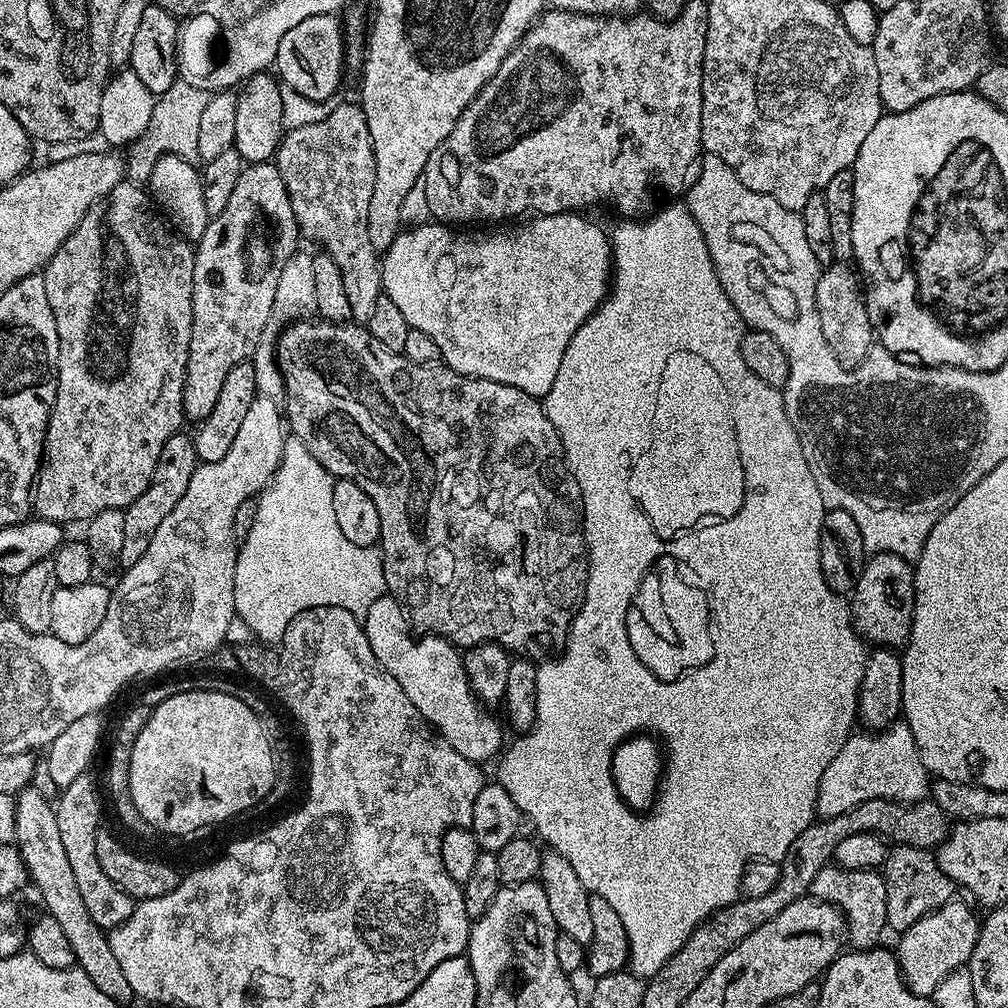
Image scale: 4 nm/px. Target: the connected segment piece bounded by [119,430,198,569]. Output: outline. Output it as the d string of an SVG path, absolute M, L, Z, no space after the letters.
M187 431L175 432L166 438L166 446L162 446L162 454L158 454L158 466L152 475L150 486L128 508L123 509L126 518L126 539L122 545L119 567L121 569L134 566L142 554L146 554L146 546L150 546L150 538L158 531L160 523L166 519L166 514L178 506L182 494L186 494L186 486L190 486L190 478L198 463L192 436Z

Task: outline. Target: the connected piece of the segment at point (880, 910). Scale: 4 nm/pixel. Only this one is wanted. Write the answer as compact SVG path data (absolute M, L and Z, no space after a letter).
M839 866L823 868L822 870L818 870L818 878L814 878L811 895L817 900L827 900L828 903L834 904L840 909L848 926L846 940L853 949L874 948L883 941L880 939L883 938L884 932L886 933L888 922L886 918L886 882L879 871L863 872L862 870L846 870Z

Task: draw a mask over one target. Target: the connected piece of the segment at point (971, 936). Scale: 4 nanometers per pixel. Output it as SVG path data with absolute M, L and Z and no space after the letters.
M953 902L926 914L914 926L899 933L900 941L894 945L894 951L908 989L919 996L935 997L938 986L948 975L967 965L974 942L978 942L980 922L981 917L975 916L966 905Z

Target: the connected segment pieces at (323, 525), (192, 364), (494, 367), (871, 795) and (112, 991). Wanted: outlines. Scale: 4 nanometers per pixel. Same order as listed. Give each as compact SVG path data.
M285 439L278 470L260 493L254 526L250 526L250 534L242 538L236 554L234 606L237 617L246 622L257 641L276 646L283 640L292 621L303 612L322 606L338 606L363 618L385 592L384 557L380 555L379 547L354 546L350 538L338 530L334 518L334 477L314 454L310 454L310 450L306 450L301 440Z
M275 163L248 164L244 167L226 210L209 219L206 234L202 234L202 238L194 244L192 329L184 383L184 415L189 421L199 422L208 417L210 410L214 410L214 402L218 402L218 393L222 390L226 374L255 352L274 306L274 293L278 290L282 266L286 266L286 262L290 262L297 252L296 239L301 239L301 236L294 218L294 206L290 206L290 194L286 194L286 182L282 182L282 174Z
M563 212L562 214L554 214L553 216L538 216L524 222L529 222L529 224L524 224L521 228L512 228L509 232L488 232L485 236L480 232L468 232L472 230L456 231L443 222L427 222L428 224L420 224L417 228L405 227L396 235L394 242L382 256L380 276L384 280L383 295L394 298L394 302L398 306L398 310L402 310L402 318L406 318L409 328L423 330L426 334L430 334L430 338L434 338L434 342L438 342L438 350L440 351L443 363L447 365L447 367L453 368L456 372L461 372L464 376L477 376L478 378L493 380L494 382L502 382L506 386L514 386L518 390L522 390L531 396L543 398L550 390L550 386L554 386L554 378L558 378L558 366L562 366L562 354L566 354L566 346L570 346L570 338L574 338L576 331L596 313L597 306L606 299L610 291L610 281L612 279L612 242L607 231L604 233L594 221L587 220L586 217L587 215L578 212Z
M893 722L883 730L860 730L849 736L846 746L838 750L834 762L830 762L826 774L822 774L815 815L827 818L846 814L846 810L854 810L854 806L871 800L913 804L929 796L930 774L918 754L914 734L910 734L907 724Z
M29 786L21 790L15 797L15 801L16 839L14 843L20 850L20 857L24 860L31 883L33 885L36 883L36 888L40 891L45 906L48 907L45 908L47 915L54 917L58 926L62 926L70 946L74 949L77 965L86 974L86 978L90 978L90 982L94 982L94 986L98 986L98 990L102 990L102 994L114 998L117 1005L124 1006L127 1000L133 999L130 982L126 982L126 973L122 971L122 966L118 966L118 958L114 958L114 950L110 950L110 942L105 929L99 928L94 922L94 918L90 918L90 910L86 910L86 906L82 902L82 894L78 891L78 881L74 879L74 870L70 870L70 858L66 858L66 849L62 847L62 838L58 834L58 818L53 801L51 799L48 801L36 789L36 786Z

